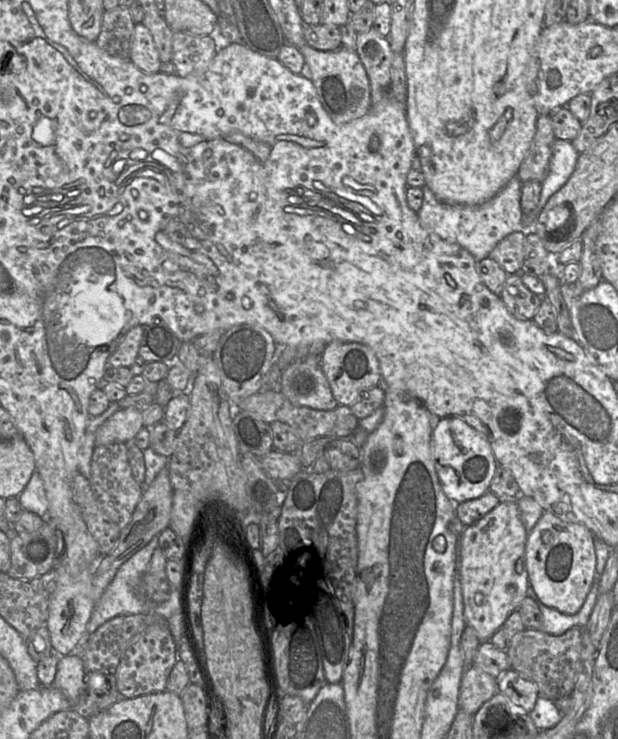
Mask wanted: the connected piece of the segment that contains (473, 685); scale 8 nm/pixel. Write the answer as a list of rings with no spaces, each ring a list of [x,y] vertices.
[[[469,665],[461,681],[459,707],[473,716],[497,692],[496,678],[477,665]]]

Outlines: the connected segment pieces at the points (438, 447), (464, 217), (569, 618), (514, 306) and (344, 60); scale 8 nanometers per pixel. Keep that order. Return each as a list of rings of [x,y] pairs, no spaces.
[[[450,416],[435,420],[432,452],[443,492],[455,504],[479,498],[489,491],[498,466],[491,445],[481,432],[461,418]]]
[[[516,175],[493,198],[476,206],[452,205],[439,201],[428,187],[423,187],[423,203],[417,213],[420,224],[448,243],[466,249],[478,262],[488,257],[494,247],[510,234],[524,230],[520,207],[522,182]]]
[[[598,579],[592,584],[581,609],[573,615],[563,614],[554,608],[545,606],[530,585],[527,590],[527,596],[535,601],[542,613],[543,625],[541,630],[548,634],[559,636],[574,627],[584,628],[587,625],[599,596]]]
[[[512,274],[508,275],[500,298],[514,317],[531,320],[545,297],[530,291],[521,281],[520,274]]]
[[[309,45],[298,48],[310,69],[311,83],[324,111],[336,124],[348,123],[366,114],[371,106],[368,76],[356,50],[342,46],[333,51],[320,51]]]

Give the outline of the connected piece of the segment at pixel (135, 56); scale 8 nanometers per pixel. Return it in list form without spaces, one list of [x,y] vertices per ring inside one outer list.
[[[136,23],[129,60],[145,73],[160,73],[160,57],[150,31],[143,23]]]

